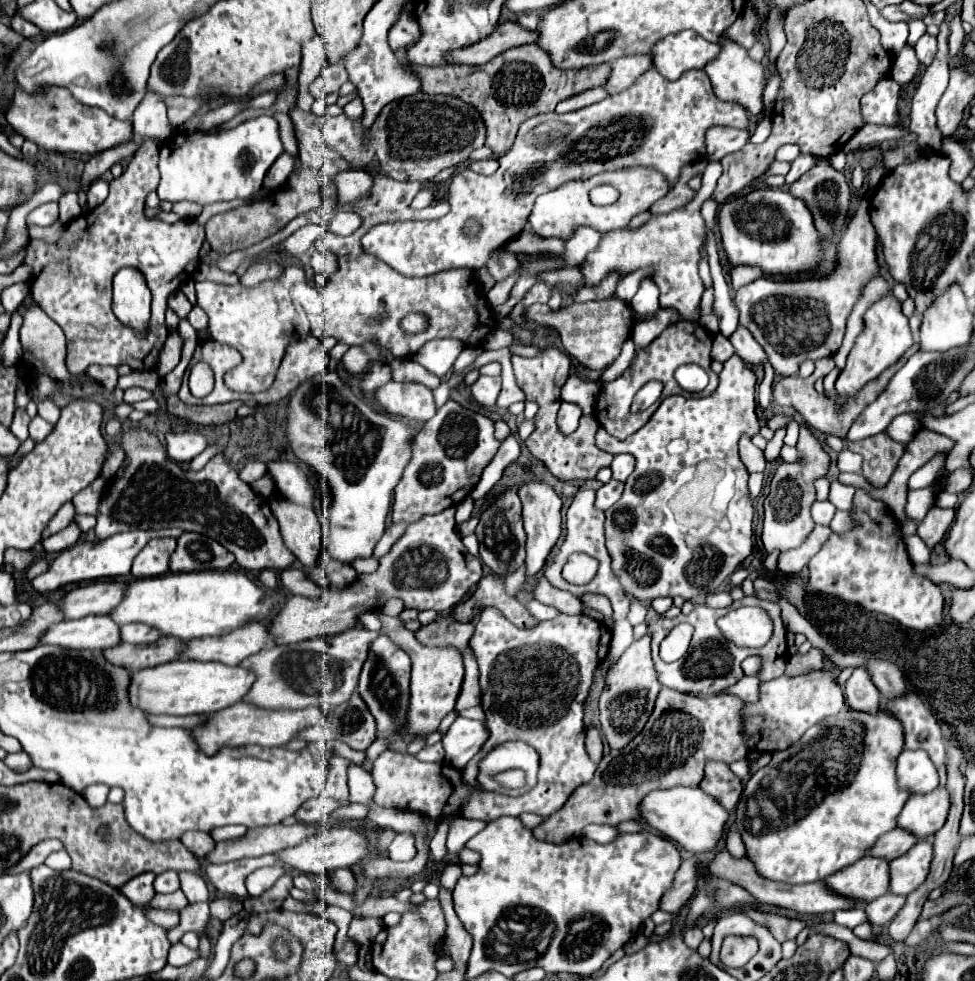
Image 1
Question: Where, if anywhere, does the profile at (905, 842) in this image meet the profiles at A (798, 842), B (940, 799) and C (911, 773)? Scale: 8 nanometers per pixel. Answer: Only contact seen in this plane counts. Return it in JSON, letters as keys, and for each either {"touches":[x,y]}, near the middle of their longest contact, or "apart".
{"A":{"touches":[879,838]},"B":{"touches":[908,832]},"C":"apart"}

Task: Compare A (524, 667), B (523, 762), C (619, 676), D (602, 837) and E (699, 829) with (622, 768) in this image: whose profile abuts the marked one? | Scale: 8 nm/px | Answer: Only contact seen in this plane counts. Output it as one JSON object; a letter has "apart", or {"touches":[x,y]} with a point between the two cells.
{"A":{"touches":[571,794]},"B":"apart","C":{"touches":[645,722]},"D":{"touches":[597,824]},"E":{"touches":[658,789]}}

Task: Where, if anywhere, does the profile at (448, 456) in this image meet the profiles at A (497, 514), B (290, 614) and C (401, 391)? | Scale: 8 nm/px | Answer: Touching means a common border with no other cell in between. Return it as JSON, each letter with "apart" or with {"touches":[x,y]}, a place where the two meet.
{"A":"apart","B":{"touches":[431,513]},"C":{"touches":[430,417]}}

